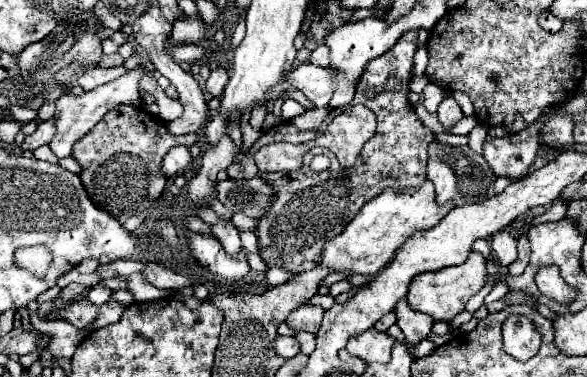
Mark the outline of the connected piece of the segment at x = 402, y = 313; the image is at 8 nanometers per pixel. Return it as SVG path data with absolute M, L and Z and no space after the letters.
M402 298L402 300L396 304L394 312L396 312L396 318L398 318L398 326L400 326L400 330L404 332L408 344L418 344L420 340L428 338L430 328L432 328L432 324L434 324L434 320L432 320L430 316L410 310L406 298Z

